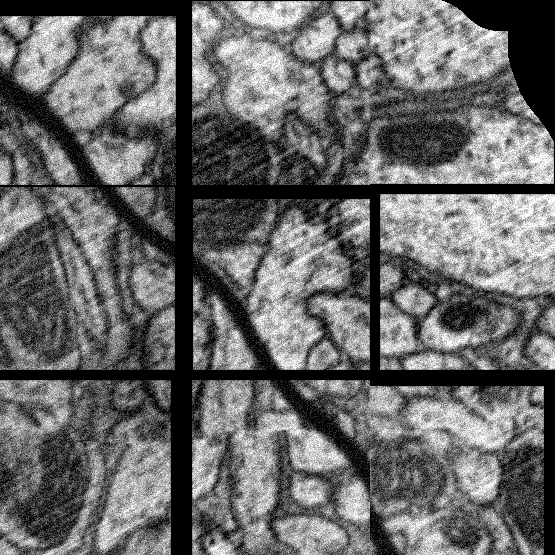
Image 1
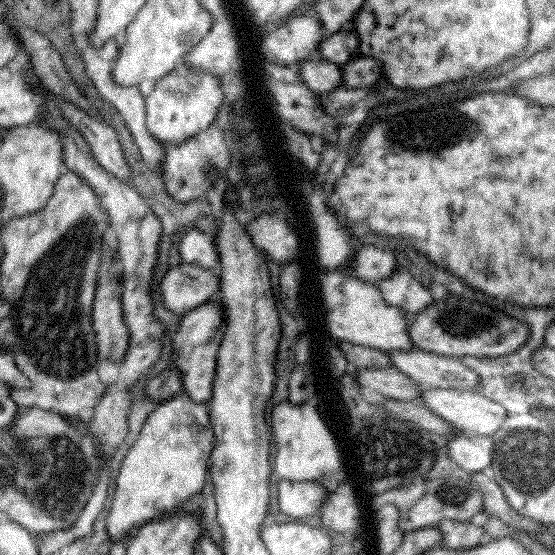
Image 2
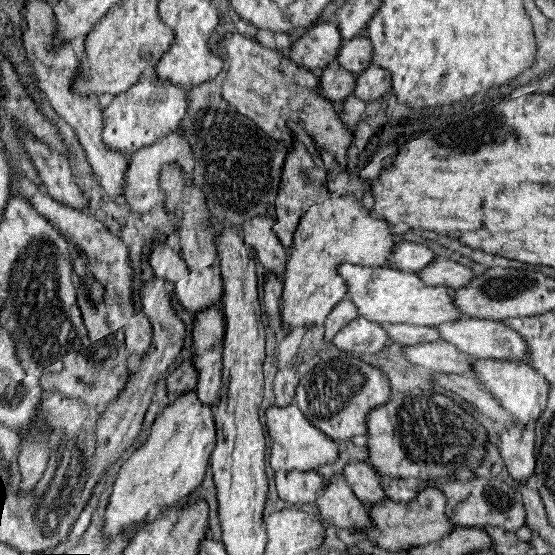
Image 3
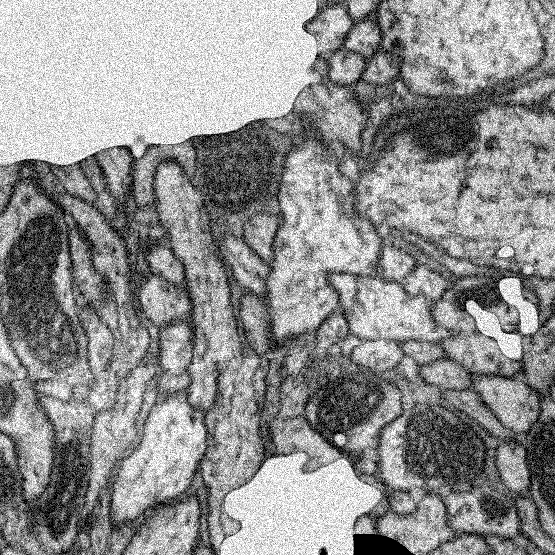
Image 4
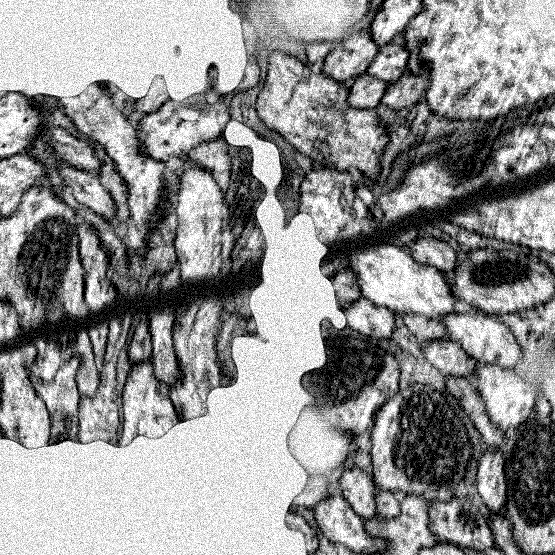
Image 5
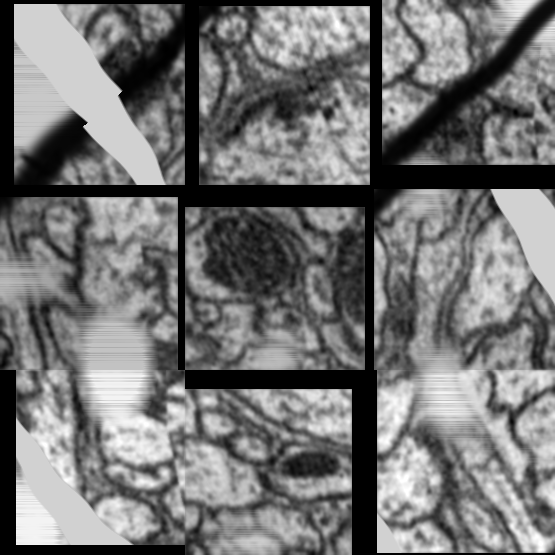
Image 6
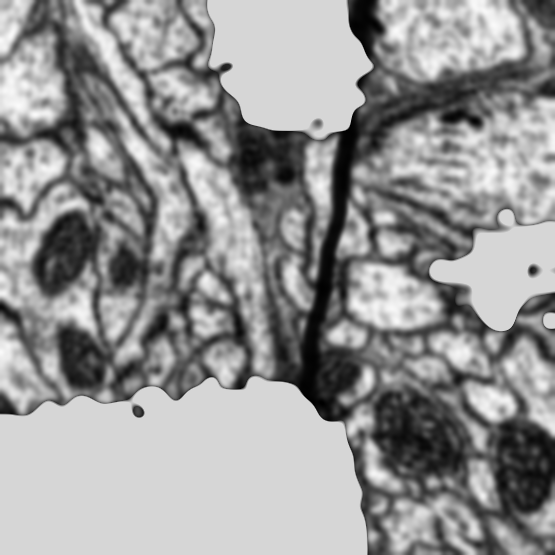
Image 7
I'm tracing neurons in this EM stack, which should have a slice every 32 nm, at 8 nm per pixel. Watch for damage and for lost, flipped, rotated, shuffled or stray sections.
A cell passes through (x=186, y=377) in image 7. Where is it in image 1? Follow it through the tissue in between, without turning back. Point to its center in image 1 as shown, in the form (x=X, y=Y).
(x=128, y=394)

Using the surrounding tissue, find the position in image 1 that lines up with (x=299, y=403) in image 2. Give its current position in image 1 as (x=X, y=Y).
(x=284, y=412)

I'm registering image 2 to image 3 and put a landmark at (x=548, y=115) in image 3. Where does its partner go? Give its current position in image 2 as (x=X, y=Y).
(x=515, y=113)

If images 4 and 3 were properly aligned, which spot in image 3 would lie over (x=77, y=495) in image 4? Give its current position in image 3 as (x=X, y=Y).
(x=71, y=494)

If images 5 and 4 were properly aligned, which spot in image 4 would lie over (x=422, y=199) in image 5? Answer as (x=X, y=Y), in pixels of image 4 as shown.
(x=406, y=175)

